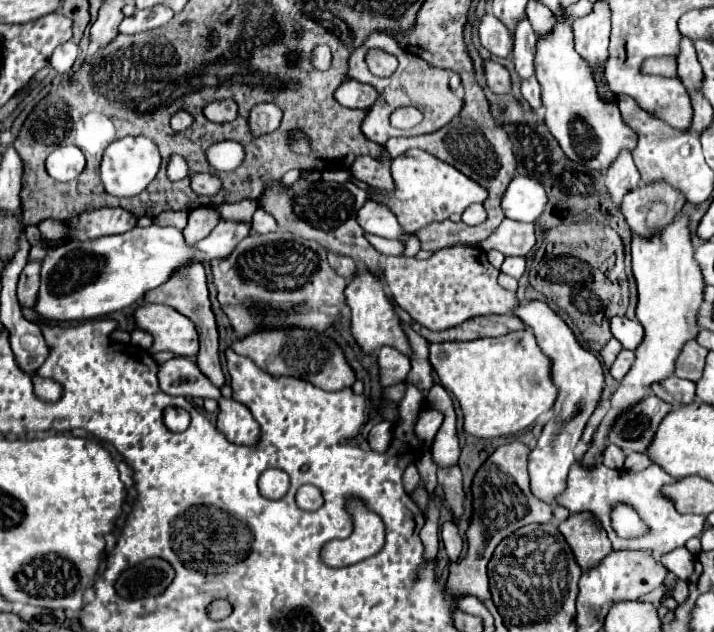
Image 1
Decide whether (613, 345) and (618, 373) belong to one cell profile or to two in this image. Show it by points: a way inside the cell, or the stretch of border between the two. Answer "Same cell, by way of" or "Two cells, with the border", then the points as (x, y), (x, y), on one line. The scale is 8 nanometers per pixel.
Two cells, with the border (609, 366), (611, 366), (616, 361), (618, 354), (623, 349)

